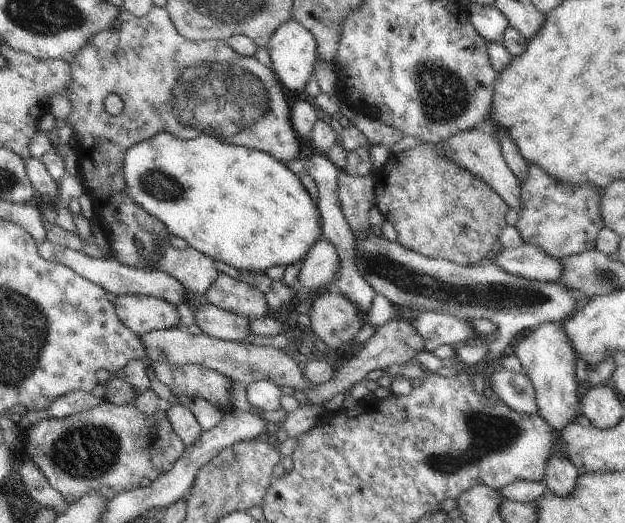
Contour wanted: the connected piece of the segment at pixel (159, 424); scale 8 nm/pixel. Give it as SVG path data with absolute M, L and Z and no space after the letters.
M105 399L104 403L84 413L67 418L44 418L31 425L23 434L24 453L37 463L49 484L62 494L69 506L83 498L90 490L98 490L111 500L122 492L140 487L140 482L146 477L153 482L157 477L169 472L178 458L182 457L186 447L172 429L166 411L168 406L165 401L161 401L156 413L147 416L134 404L120 407Z

